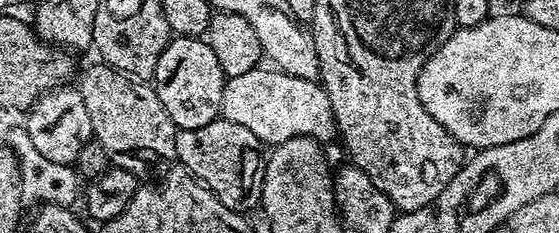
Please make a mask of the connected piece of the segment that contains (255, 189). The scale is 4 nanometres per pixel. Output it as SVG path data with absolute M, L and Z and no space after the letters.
M220 118L197 130L176 131L175 160L183 163L180 165L222 204L229 206L229 210L247 214L250 208L258 209L262 205L267 169L265 146L245 126Z

